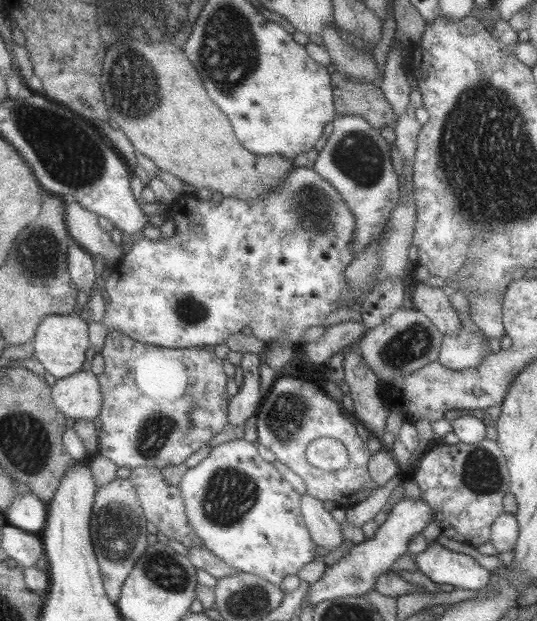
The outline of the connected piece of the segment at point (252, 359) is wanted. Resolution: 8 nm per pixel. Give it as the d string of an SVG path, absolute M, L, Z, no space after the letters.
M242 354L239 368L242 370L242 384L237 394L228 400L227 424L229 426L242 425L247 418L255 415L260 405L259 393L259 362L261 358L255 354Z

